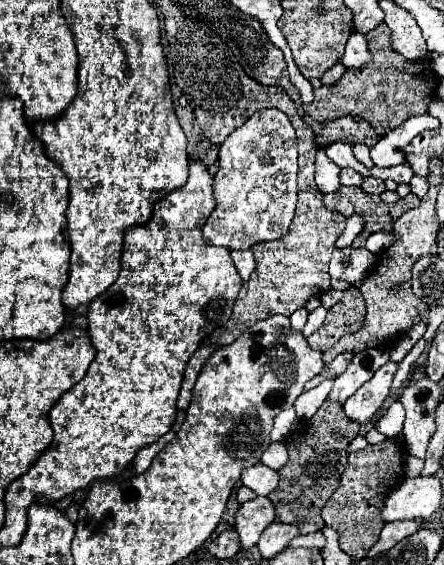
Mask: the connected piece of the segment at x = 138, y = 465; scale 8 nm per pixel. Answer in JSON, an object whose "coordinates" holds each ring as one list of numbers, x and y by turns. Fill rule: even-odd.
{"coordinates":[[169,431,167,435,163,435,159,441,155,441,155,443,151,443,151,445,147,445,147,447,143,447,143,449,139,449,137,451,137,455,135,455,135,459,133,459,133,465,135,465,135,469,137,469,137,473,143,473,143,471,147,471,149,469,149,465,151,465,151,461,153,461,153,457,171,441,175,437,175,433,173,431]]}

